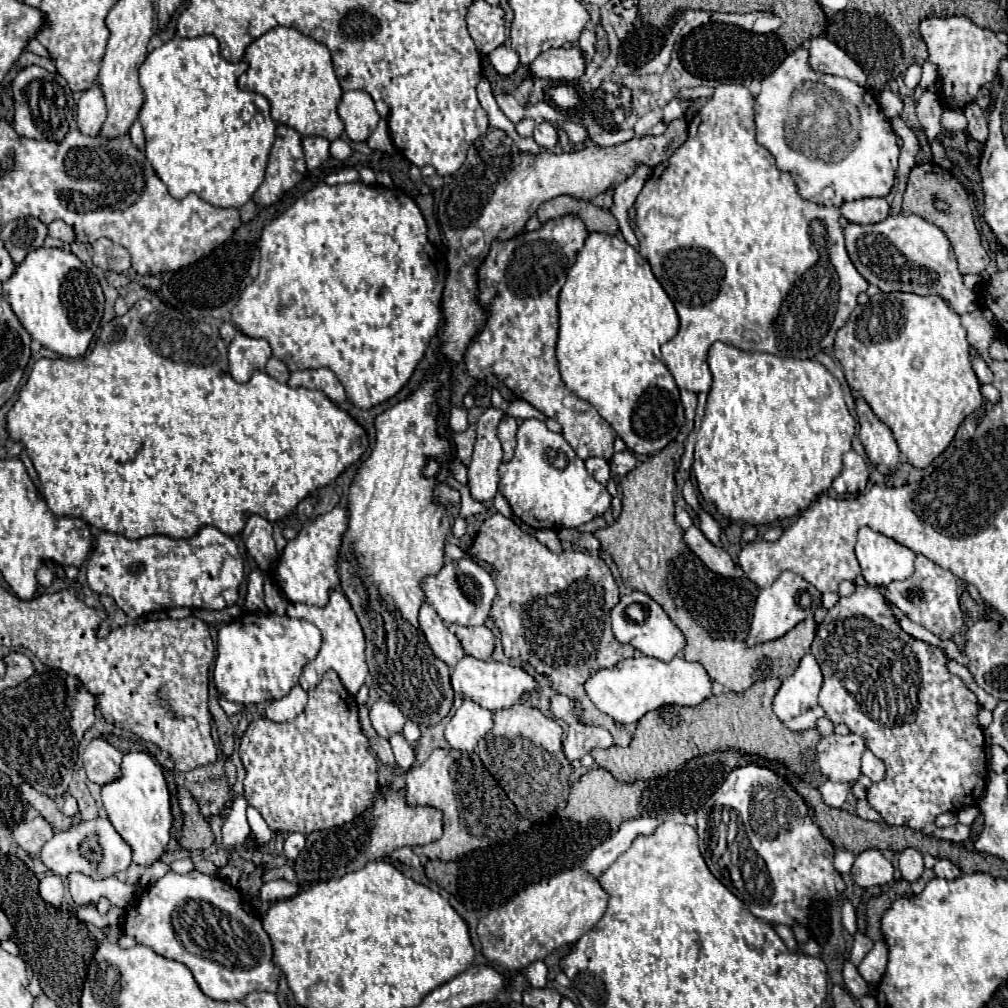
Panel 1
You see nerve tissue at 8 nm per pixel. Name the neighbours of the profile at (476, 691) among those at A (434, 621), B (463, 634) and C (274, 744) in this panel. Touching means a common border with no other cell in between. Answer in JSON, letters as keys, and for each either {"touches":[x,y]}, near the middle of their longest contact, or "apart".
{"A":{"touches":[457,660]},"B":{"touches":[473,656]},"C":"apart"}

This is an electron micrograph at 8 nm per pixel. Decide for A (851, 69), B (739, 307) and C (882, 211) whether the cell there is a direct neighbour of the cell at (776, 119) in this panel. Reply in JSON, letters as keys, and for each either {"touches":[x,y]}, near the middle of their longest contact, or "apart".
{"A":{"touches":[828,73]},"B":{"touches":[783,170]},"C":{"touches":[863,198]}}

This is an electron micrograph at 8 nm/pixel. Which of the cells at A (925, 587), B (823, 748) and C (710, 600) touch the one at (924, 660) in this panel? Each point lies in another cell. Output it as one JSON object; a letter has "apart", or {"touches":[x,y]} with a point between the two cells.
{"A":{"touches":[885,598]},"B":{"touches":[861,737]},"C":{"touches":[814,637]}}

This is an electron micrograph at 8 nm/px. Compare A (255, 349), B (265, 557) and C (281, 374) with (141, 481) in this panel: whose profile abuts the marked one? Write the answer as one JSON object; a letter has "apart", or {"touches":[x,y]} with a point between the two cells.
{"A":{"touches":[232,375]},"B":{"touches":[256,514]},"C":{"touches":[274,377]}}

